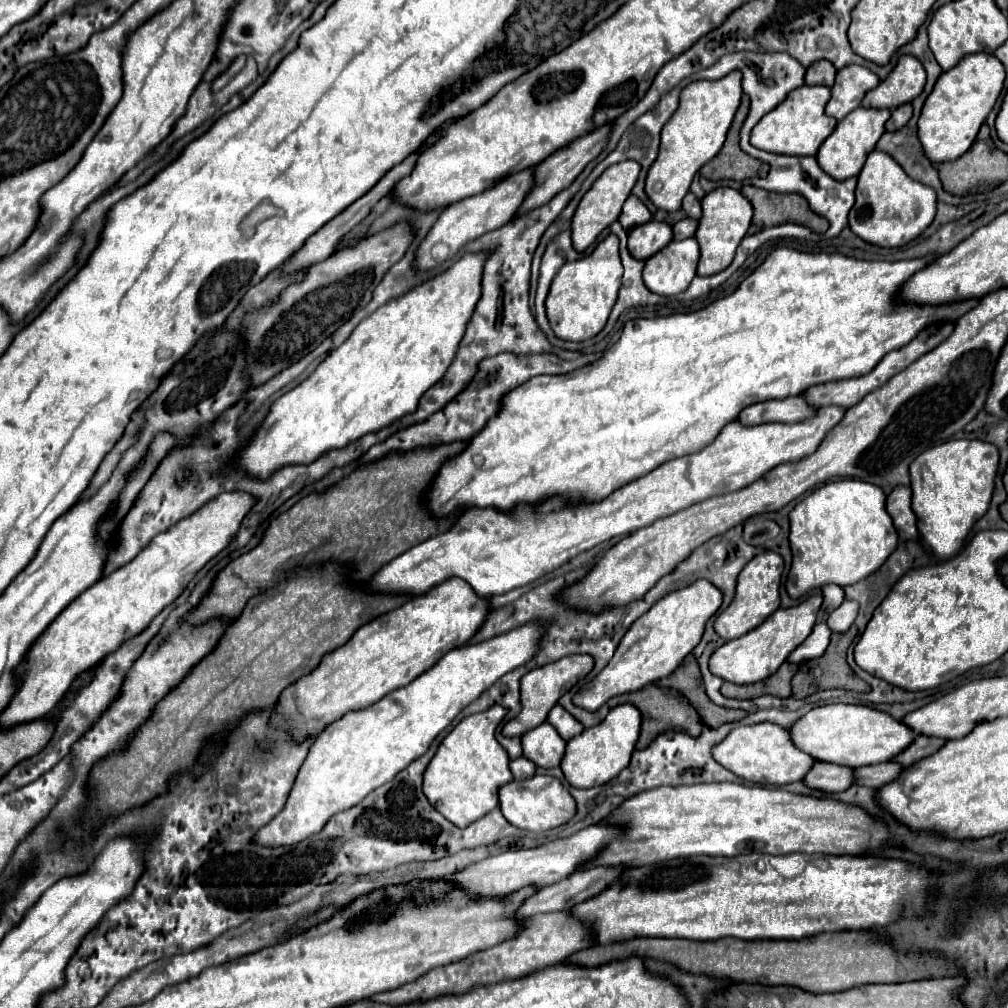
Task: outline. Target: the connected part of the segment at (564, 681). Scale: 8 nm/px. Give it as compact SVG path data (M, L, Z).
M578 654L578 656L566 656L558 662L552 662L552 664L546 664L546 666L540 666L536 670L530 670L530 674L522 676L522 684L520 684L520 700L522 700L522 712L504 724L502 728L502 734L504 736L522 736L526 734L528 730L540 726L548 712L556 706L556 702L560 700L560 696L564 692L568 692L580 678L584 678L590 670L594 668L594 658L588 656L588 654Z

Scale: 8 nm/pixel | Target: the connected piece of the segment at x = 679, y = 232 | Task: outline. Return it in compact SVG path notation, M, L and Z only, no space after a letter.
M682 218L680 222L674 224L674 240L684 240L684 238L690 238L696 234L696 228L698 228L698 220L692 220L692 218Z

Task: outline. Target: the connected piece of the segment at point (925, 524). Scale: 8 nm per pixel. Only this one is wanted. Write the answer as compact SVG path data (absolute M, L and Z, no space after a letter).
M950 440L928 448L910 464L912 510L926 544L940 558L952 558L964 546L974 522L988 512L1000 452L984 440Z

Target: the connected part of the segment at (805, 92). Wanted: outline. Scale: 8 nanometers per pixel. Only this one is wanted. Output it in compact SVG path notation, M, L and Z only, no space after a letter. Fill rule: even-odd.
M800 86L786 100L768 112L752 130L750 142L766 152L774 154L788 154L788 156L816 156L820 144L834 132L838 120L832 116L826 116L824 108L830 100L830 88L828 86Z

